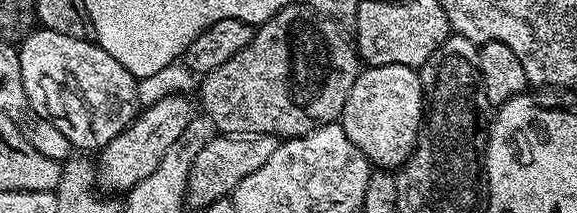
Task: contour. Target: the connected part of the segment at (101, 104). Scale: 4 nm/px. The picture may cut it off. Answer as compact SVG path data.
M35 28L17 49L21 60L21 84L25 84L25 96L29 96L29 104L33 104L37 116L49 120L53 128L58 128L76 151L98 152L105 144L109 144L109 140L113 140L113 136L134 122L141 109L138 81L125 67L117 64L117 60L113 60L113 56L109 56L109 52L105 52L98 42Z

